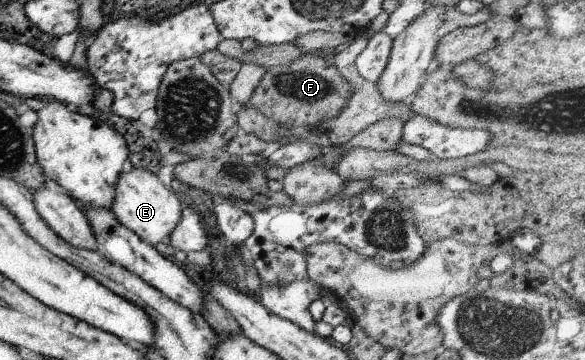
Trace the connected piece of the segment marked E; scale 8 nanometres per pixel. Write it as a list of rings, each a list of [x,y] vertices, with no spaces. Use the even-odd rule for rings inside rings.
[[[131,167],[127,172],[120,172],[114,184],[114,199],[110,204],[110,211],[125,228],[134,232],[141,240],[151,247],[167,243],[173,228],[179,224],[182,216],[182,204],[175,198],[175,194],[157,179],[156,174],[144,168]]]

